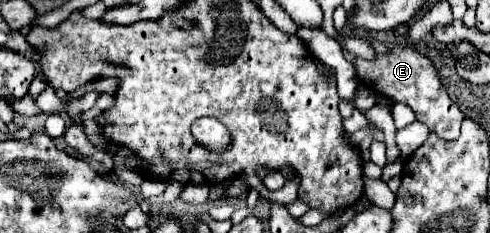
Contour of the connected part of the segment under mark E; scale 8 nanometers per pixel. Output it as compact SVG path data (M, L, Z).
M393 43L393 45L389 45L389 53L377 53L377 57L373 61L355 57L353 65L355 65L355 73L363 85L371 87L375 93L379 93L383 97L389 97L395 103L409 105L413 109L417 121L425 123L429 127L429 131L437 133L441 139L449 139L449 141L457 139L459 127L461 127L461 121L465 119L465 115L447 95L431 59L427 55L423 55L419 49L415 49L409 43Z

